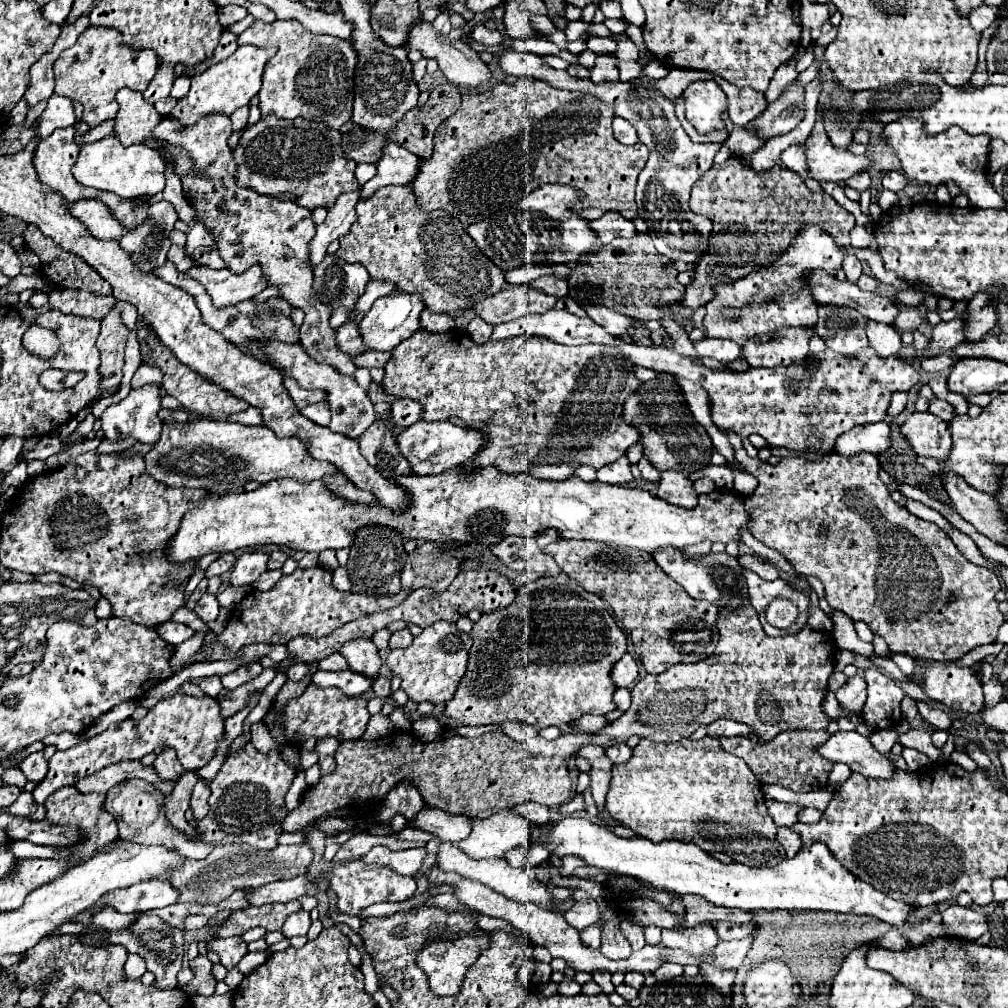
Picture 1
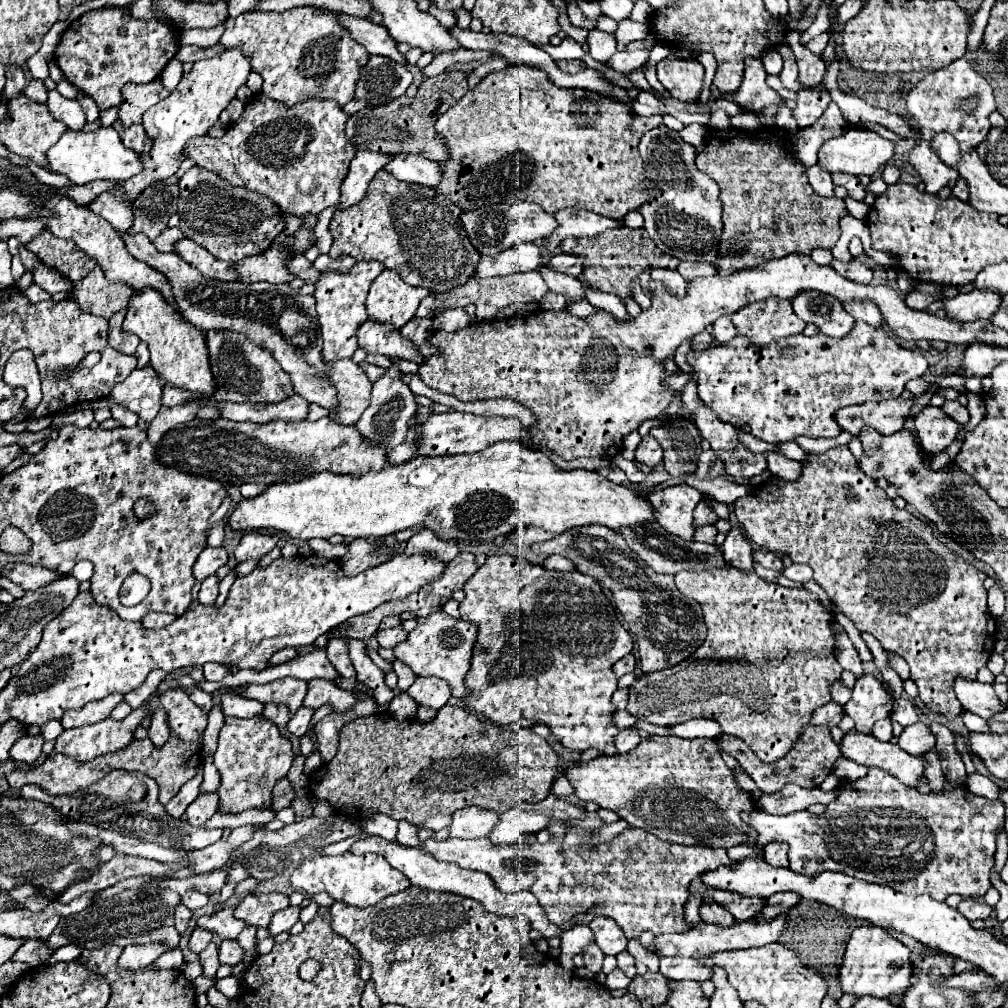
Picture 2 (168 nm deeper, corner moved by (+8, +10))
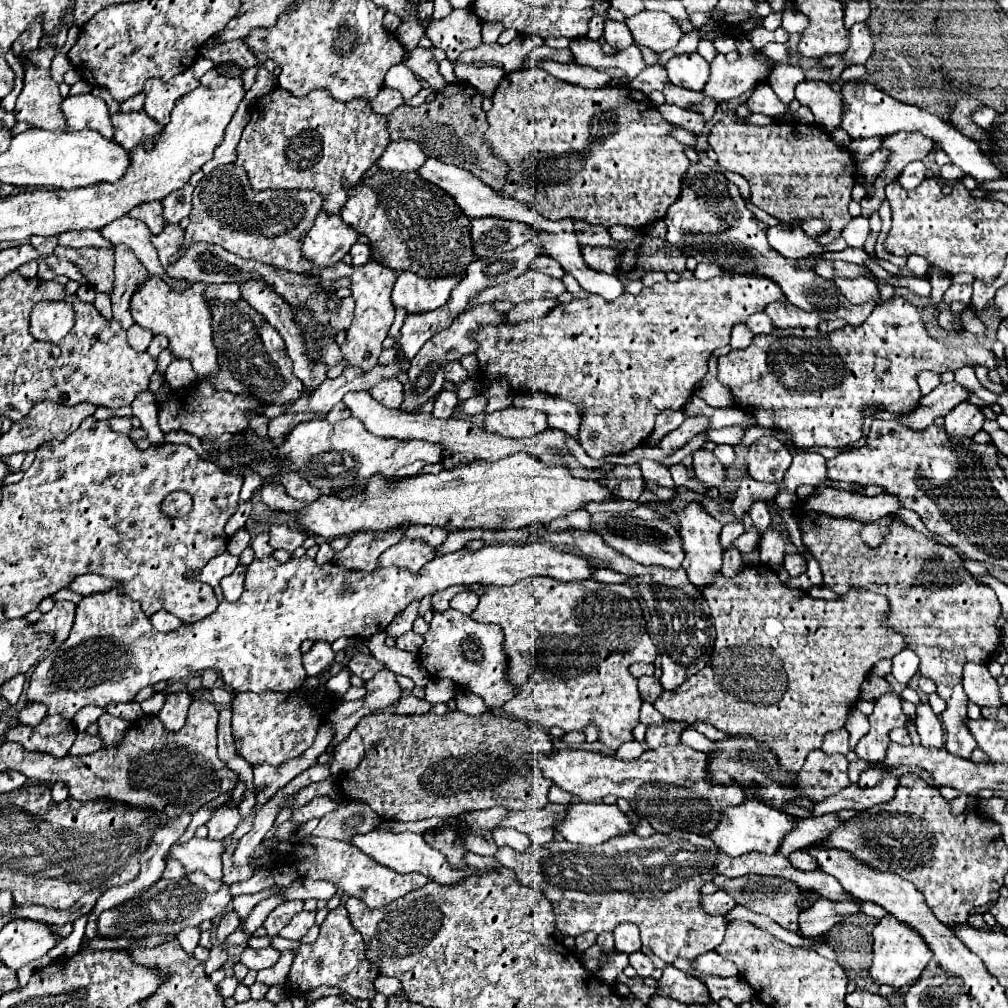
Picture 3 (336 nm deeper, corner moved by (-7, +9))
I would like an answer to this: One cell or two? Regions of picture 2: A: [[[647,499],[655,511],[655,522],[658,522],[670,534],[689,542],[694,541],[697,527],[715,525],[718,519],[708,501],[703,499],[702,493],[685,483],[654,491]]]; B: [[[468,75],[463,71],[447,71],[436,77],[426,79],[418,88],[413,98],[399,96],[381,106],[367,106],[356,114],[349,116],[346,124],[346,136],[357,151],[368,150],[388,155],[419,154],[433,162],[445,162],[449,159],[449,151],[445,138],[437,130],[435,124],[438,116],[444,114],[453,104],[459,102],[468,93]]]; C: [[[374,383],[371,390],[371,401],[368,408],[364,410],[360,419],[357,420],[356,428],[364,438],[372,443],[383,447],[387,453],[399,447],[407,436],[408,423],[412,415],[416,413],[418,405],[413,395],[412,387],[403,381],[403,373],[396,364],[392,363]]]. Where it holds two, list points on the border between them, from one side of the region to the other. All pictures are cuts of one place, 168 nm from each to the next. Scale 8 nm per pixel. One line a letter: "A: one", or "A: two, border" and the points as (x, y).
A: two, border (703, 499), (695, 506), (692, 513), (693, 524), (696, 527)
B: one
C: one

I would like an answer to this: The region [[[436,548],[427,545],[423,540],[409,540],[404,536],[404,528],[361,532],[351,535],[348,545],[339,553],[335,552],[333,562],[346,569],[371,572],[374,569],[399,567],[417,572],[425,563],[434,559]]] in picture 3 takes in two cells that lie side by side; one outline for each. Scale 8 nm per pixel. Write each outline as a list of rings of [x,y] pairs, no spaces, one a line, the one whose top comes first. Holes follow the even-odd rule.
[[[404,528],[352,534],[348,545],[339,553],[335,552],[333,562],[346,569],[371,572],[378,569],[379,555],[402,537]]]
[[[405,536],[378,557],[378,568],[399,567],[417,572],[434,559],[436,548],[423,540],[409,540]]]

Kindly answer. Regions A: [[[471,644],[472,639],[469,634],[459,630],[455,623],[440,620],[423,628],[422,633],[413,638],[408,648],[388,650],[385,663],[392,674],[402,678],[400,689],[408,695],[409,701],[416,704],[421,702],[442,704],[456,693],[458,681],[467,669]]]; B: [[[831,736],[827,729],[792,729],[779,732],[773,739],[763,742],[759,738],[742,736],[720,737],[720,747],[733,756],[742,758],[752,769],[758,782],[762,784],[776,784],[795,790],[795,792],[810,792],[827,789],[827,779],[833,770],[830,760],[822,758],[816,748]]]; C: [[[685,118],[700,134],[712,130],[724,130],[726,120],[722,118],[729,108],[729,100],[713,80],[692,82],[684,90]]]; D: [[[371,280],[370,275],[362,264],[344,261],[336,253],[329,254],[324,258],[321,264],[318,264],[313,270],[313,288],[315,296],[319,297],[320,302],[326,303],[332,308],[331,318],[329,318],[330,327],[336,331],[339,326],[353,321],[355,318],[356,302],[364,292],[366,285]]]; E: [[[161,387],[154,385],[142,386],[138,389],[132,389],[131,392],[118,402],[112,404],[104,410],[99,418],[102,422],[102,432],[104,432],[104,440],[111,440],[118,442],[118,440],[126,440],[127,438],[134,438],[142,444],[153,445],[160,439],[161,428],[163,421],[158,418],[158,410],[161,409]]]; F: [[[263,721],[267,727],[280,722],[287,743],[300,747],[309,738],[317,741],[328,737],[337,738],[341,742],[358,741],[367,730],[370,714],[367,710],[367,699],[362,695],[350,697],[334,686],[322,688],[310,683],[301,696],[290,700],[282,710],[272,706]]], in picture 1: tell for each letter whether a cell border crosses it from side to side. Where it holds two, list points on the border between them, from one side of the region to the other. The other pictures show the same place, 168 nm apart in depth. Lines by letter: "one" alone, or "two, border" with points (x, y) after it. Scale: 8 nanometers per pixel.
A: one
B: one
C: one
D: one
E: one
F: one

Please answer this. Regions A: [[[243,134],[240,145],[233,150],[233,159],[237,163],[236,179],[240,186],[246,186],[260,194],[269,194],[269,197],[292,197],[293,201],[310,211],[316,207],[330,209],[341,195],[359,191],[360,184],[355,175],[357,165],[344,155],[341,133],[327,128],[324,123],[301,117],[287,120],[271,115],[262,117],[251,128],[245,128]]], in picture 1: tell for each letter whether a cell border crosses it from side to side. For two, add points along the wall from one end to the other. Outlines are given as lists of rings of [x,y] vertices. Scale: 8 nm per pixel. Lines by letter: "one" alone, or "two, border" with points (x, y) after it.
A: one

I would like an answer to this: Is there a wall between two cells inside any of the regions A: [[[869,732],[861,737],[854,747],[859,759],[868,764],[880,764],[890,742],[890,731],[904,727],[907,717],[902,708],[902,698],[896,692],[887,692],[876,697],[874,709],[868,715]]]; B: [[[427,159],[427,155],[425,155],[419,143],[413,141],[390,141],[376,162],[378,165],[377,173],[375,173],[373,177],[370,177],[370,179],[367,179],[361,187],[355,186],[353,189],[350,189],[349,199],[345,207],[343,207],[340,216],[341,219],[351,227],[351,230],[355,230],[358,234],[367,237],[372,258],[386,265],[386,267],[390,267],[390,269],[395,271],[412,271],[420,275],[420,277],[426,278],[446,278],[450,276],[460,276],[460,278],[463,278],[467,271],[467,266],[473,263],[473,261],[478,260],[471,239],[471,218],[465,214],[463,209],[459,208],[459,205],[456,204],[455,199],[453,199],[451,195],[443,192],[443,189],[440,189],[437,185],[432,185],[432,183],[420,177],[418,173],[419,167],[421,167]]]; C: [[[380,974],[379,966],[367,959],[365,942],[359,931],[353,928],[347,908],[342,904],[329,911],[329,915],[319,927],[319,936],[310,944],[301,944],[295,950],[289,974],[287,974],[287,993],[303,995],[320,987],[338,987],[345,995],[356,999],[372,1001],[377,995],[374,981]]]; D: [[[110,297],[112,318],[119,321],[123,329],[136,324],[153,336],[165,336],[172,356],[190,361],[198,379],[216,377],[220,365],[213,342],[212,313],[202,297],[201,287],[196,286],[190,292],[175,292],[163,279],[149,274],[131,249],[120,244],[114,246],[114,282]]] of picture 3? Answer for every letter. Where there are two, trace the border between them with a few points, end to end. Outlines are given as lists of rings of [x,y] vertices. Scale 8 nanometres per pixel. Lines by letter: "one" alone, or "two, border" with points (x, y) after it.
A: one
B: two, border (378, 170), (398, 172), (414, 170), (417, 172)
C: one
D: two, border (152, 276), (130, 298), (130, 314), (134, 323)

